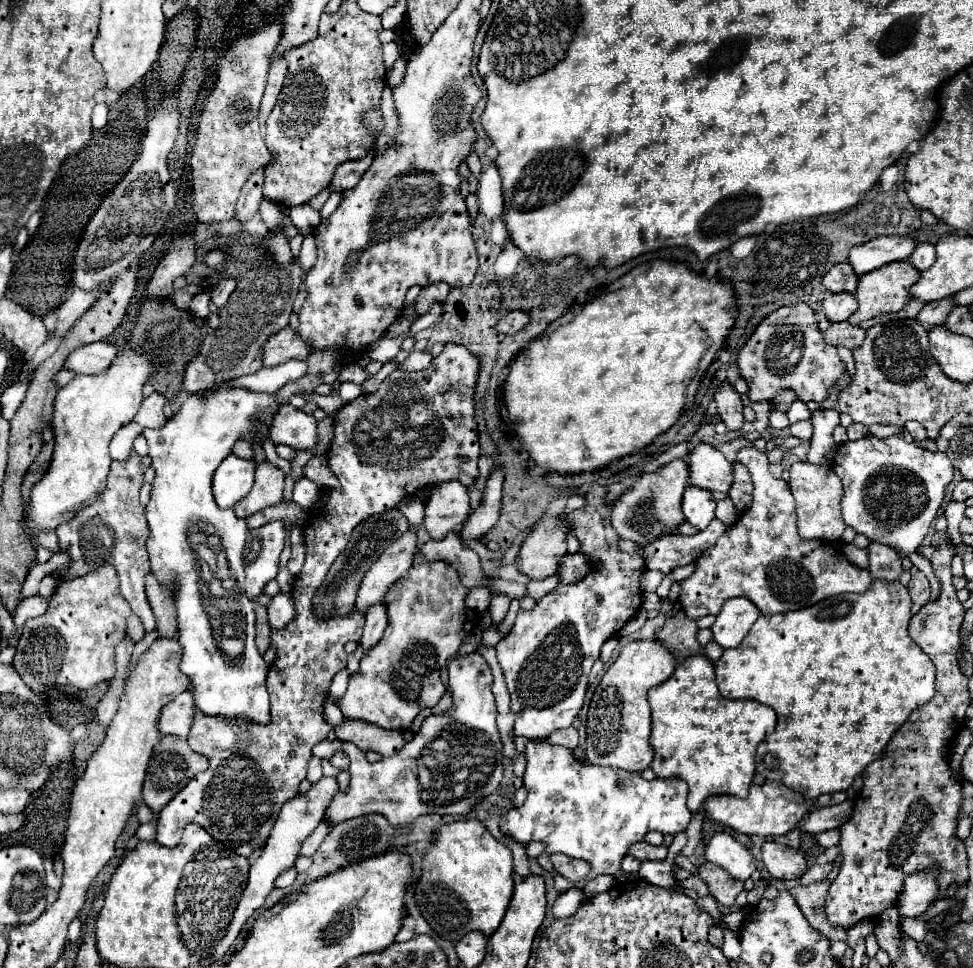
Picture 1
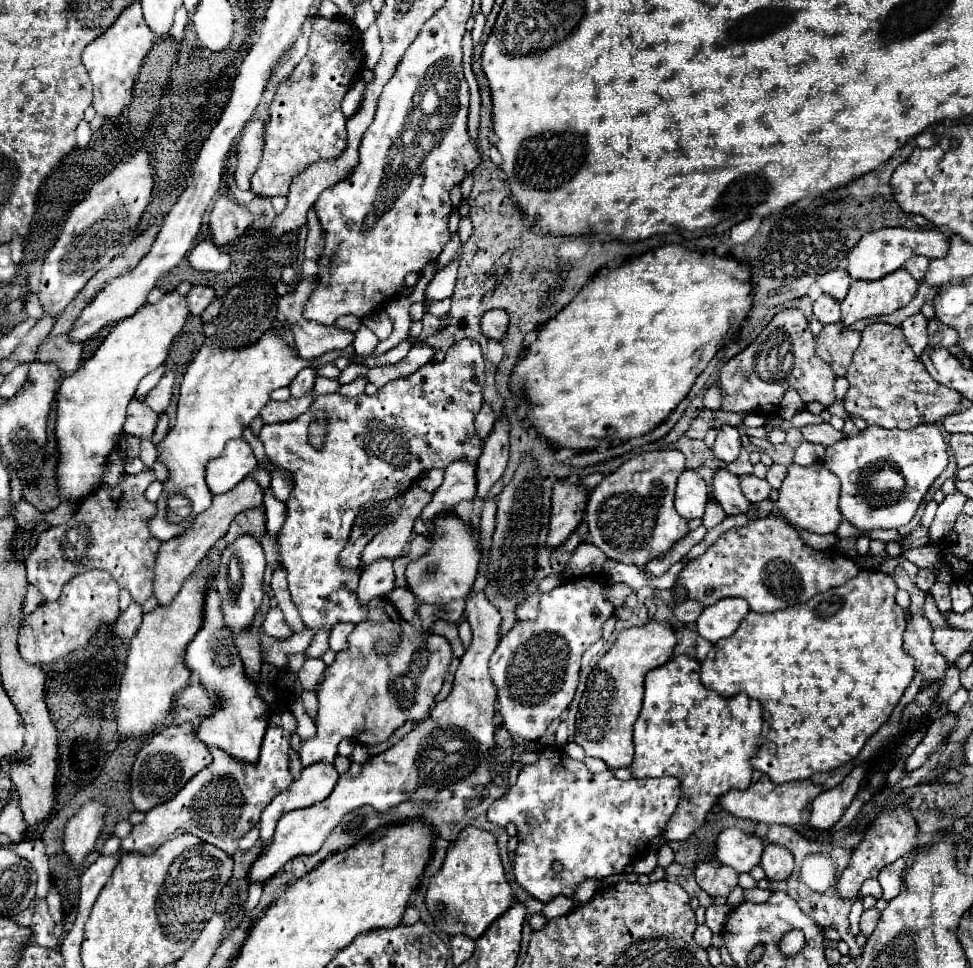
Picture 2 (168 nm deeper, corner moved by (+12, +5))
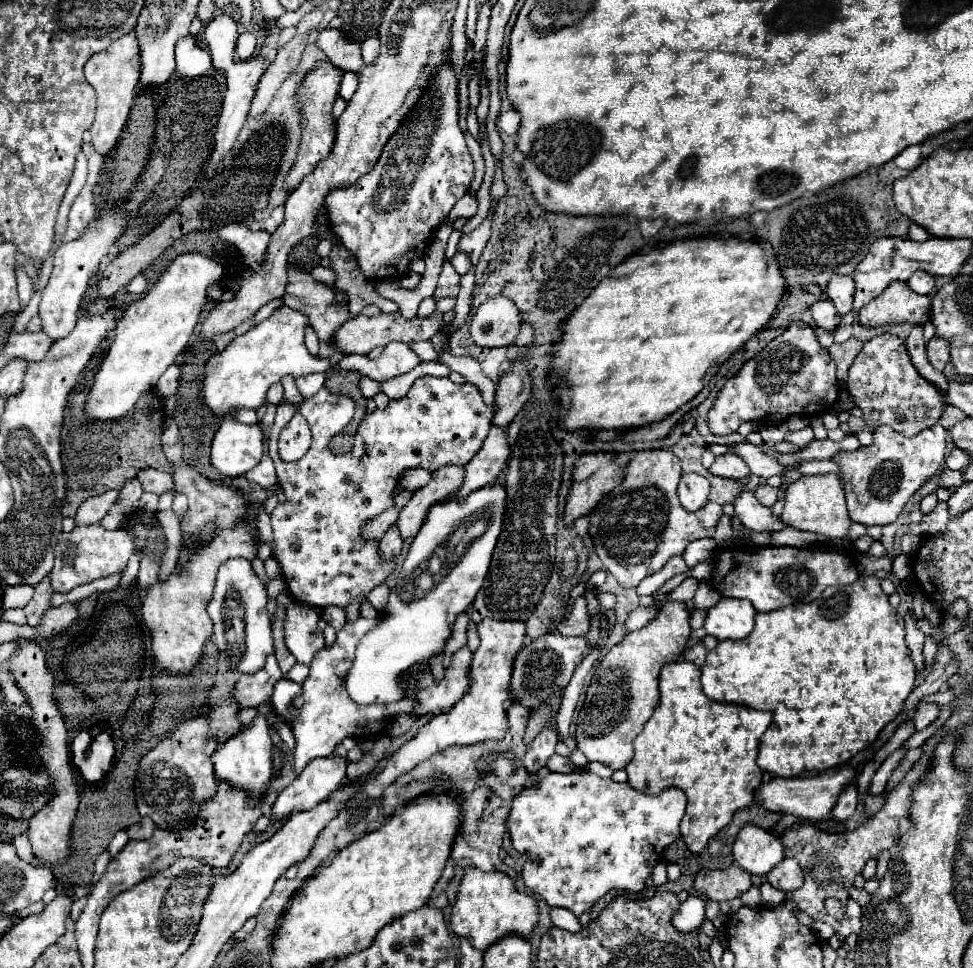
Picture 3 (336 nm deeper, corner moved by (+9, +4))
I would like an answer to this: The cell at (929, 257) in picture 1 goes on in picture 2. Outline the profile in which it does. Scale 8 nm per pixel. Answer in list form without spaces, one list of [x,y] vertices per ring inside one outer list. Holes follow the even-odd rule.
[[[915,255],[915,257],[907,259],[907,263],[903,265],[903,269],[907,269],[907,271],[913,275],[913,279],[921,281],[921,277],[923,277],[925,271],[927,271],[927,263],[929,263],[929,259],[923,259],[923,257]]]

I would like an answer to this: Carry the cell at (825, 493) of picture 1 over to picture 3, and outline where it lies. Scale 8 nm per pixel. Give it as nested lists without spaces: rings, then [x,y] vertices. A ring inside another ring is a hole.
[[[838,474],[802,476],[800,480],[792,482],[786,490],[786,504],[780,518],[786,526],[796,530],[808,530],[808,532],[830,536],[830,538],[844,538],[848,534],[852,520],[846,510],[844,488]]]

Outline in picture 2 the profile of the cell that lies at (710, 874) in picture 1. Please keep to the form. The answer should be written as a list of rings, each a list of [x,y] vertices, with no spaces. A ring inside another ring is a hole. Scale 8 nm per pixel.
[[[701,861],[695,867],[695,879],[703,891],[711,897],[727,897],[737,885],[737,871],[721,867],[717,861]]]

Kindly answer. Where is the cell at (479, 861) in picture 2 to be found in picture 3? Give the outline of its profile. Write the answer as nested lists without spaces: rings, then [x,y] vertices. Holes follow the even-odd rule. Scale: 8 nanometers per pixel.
[[[466,868],[452,912],[452,930],[458,936],[468,938],[476,950],[484,952],[486,948],[490,948],[508,934],[518,934],[530,940],[536,926],[538,900],[534,896],[516,892],[514,880],[502,872],[482,872],[476,868]]]

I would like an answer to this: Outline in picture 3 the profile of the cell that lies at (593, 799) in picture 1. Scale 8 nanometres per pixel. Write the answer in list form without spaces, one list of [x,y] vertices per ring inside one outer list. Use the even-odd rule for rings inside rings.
[[[588,770],[576,774],[550,772],[546,778],[542,778],[542,784],[526,788],[514,798],[508,830],[514,850],[528,856],[522,870],[526,886],[534,894],[542,896],[550,906],[566,908],[580,918],[612,890],[620,890],[624,894],[638,894],[644,890],[646,880],[660,862],[664,848],[680,836],[684,808],[686,796],[678,788],[650,796],[636,792],[630,784],[616,784],[612,778],[600,778]]]

